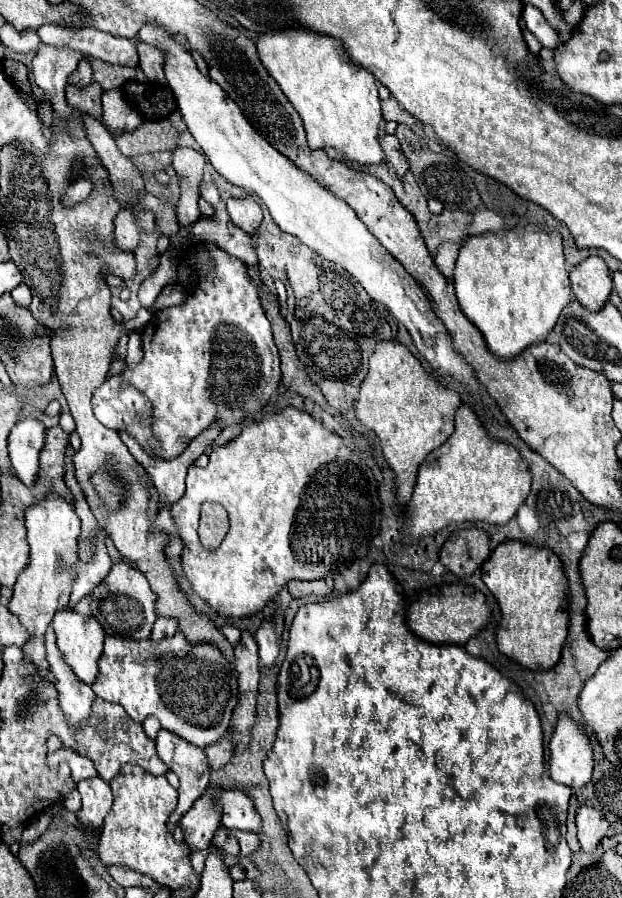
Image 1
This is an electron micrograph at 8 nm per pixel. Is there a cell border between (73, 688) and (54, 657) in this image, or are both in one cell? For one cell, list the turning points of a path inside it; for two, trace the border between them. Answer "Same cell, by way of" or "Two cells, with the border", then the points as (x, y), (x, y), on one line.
Same cell, by way of (61, 674)

